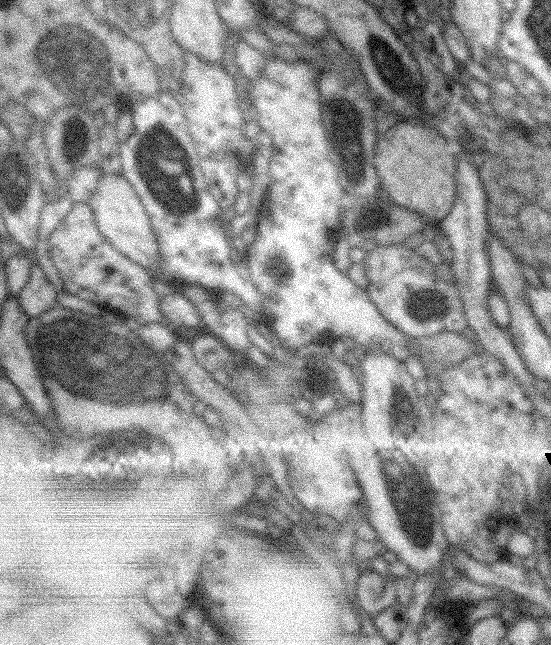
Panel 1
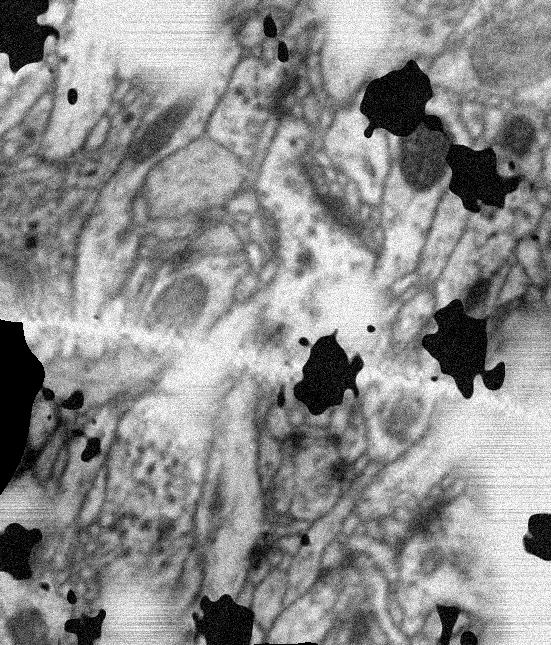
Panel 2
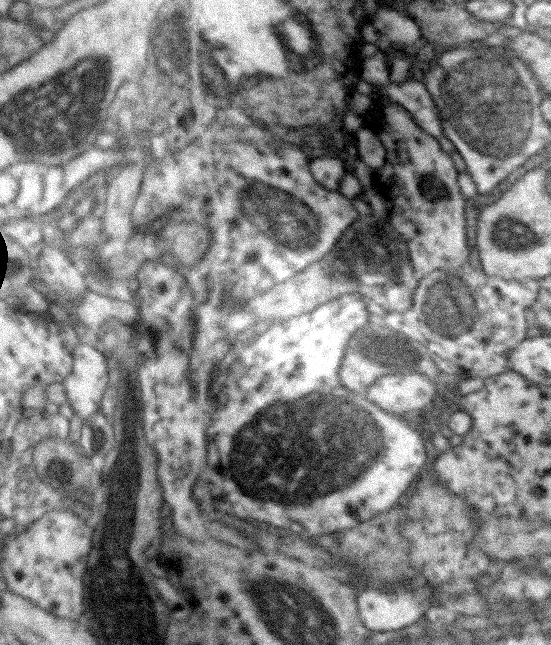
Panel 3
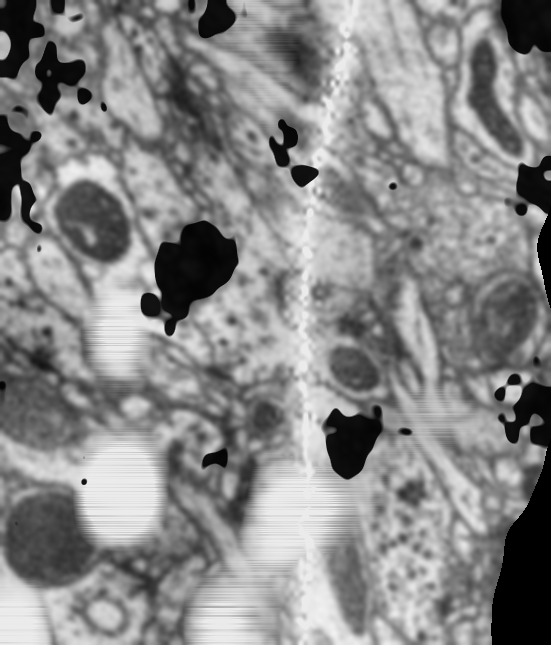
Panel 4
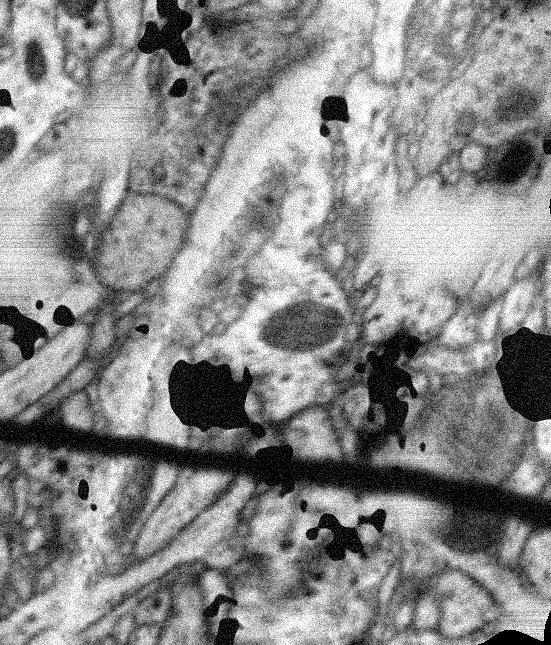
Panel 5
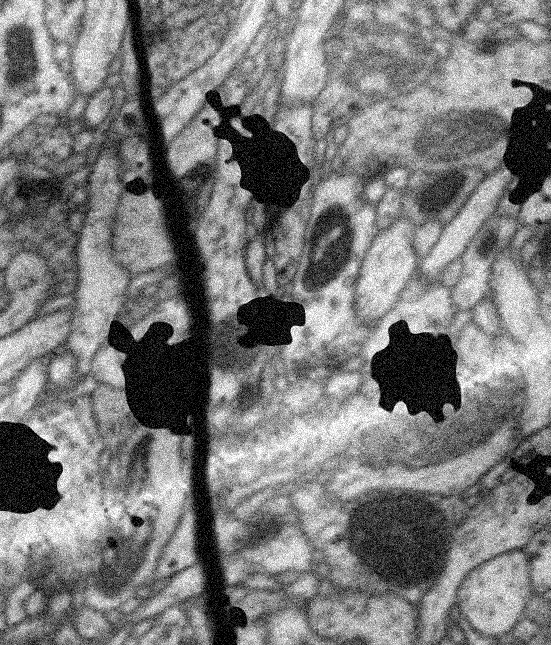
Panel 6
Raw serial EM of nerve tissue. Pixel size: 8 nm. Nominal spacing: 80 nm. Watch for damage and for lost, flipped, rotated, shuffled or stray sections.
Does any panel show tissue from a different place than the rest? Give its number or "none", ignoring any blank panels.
3

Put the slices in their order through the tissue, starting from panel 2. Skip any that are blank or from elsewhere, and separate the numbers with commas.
2, 4, 1, 6, 5

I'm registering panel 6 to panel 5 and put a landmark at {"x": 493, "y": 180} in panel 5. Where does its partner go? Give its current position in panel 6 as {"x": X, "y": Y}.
{"x": 419, "y": 202}

